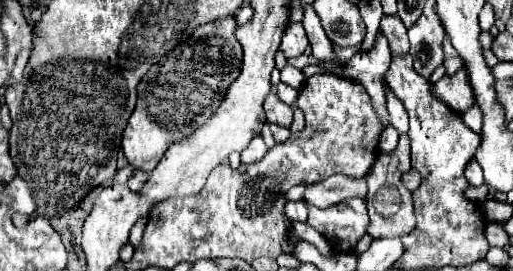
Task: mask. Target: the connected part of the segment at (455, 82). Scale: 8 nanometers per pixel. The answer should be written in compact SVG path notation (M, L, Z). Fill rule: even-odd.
M459 70L459 74L455 78L453 76L451 78L449 76L443 76L431 88L433 88L433 94L441 102L445 102L449 108L453 108L455 112L463 112L465 108L469 108L469 106L475 104L475 98L473 98L471 86L467 82L465 70Z

